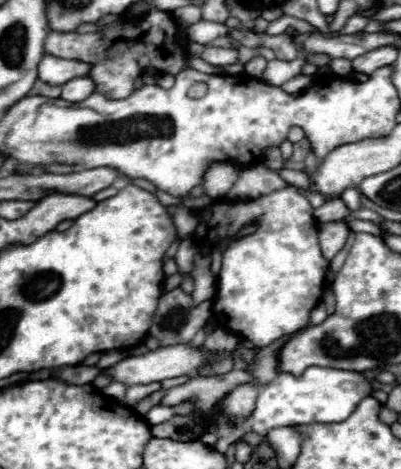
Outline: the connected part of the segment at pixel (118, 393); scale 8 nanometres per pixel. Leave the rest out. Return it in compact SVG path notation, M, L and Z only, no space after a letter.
M113 381L102 392L109 397L122 400L126 393L126 386L120 382Z

